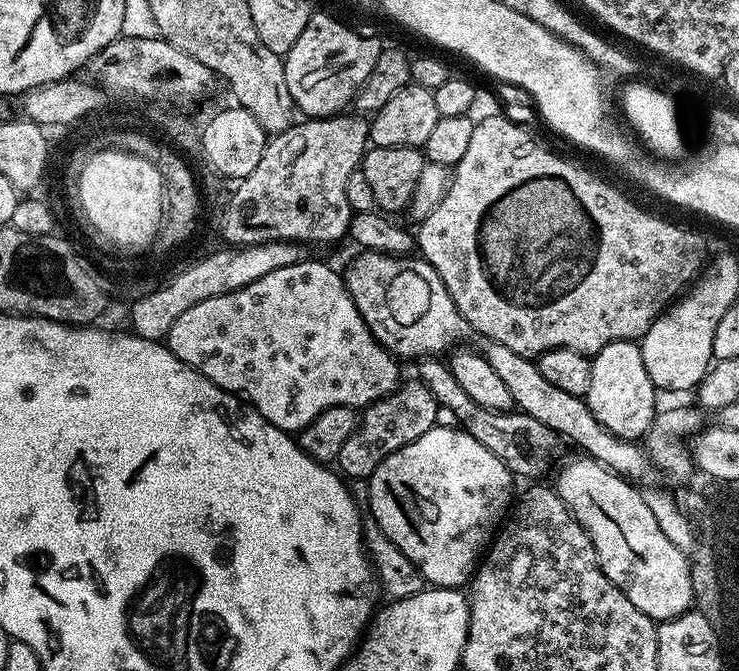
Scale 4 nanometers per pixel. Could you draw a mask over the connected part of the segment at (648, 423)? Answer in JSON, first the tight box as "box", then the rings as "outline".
{"box":[586,340,658,441],"outline":[[[634,340],[610,342],[591,357],[591,362],[590,390],[586,399],[594,418],[598,418],[606,430],[618,434],[618,438],[639,441],[647,437],[658,411],[658,390],[652,385],[650,374],[646,374],[639,343]]]}

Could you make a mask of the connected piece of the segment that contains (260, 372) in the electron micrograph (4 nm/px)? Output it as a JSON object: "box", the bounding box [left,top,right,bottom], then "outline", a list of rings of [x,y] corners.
{"box":[166,258,402,434],"outline":[[[315,258],[303,260],[294,266],[282,266],[282,270],[274,270],[274,274],[266,274],[266,278],[258,278],[258,282],[250,282],[250,286],[242,286],[242,290],[234,290],[218,298],[206,298],[206,302],[198,302],[198,306],[190,306],[190,310],[186,310],[186,314],[182,314],[182,318],[178,318],[178,322],[174,322],[174,326],[168,328],[166,343],[168,350],[182,362],[186,362],[194,370],[210,378],[210,382],[214,382],[218,387],[243,398],[262,414],[262,418],[266,418],[274,427],[289,434],[299,434],[307,424],[314,422],[314,418],[318,418],[318,414],[334,406],[363,410],[369,404],[393,392],[402,380],[400,368],[396,365],[399,364],[397,357],[387,352],[374,338],[374,334],[370,334],[362,314],[358,314],[358,306],[354,306],[354,298],[350,298],[343,275],[339,271],[336,273],[330,265],[323,264]]]}

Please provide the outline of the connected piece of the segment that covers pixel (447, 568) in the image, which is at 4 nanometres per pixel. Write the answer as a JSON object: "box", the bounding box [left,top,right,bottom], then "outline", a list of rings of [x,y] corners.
{"box":[366,426,514,589],"outline":[[[459,426],[445,427],[431,428],[426,434],[422,434],[422,438],[402,446],[402,450],[390,454],[390,458],[386,458],[376,467],[374,474],[366,484],[368,487],[368,508],[372,511],[373,518],[376,519],[375,527],[386,538],[390,538],[390,542],[394,542],[394,546],[398,546],[398,550],[402,550],[402,554],[406,554],[406,558],[410,558],[410,562],[414,562],[416,569],[423,574],[425,581],[431,587],[463,589],[471,581],[486,549],[497,535],[502,521],[509,515],[510,505],[514,500],[514,492],[512,496],[514,477],[502,461],[494,458],[494,454],[490,454],[490,450],[486,450],[486,446],[482,446],[482,442],[478,442],[478,438],[470,438],[470,434]]]}

